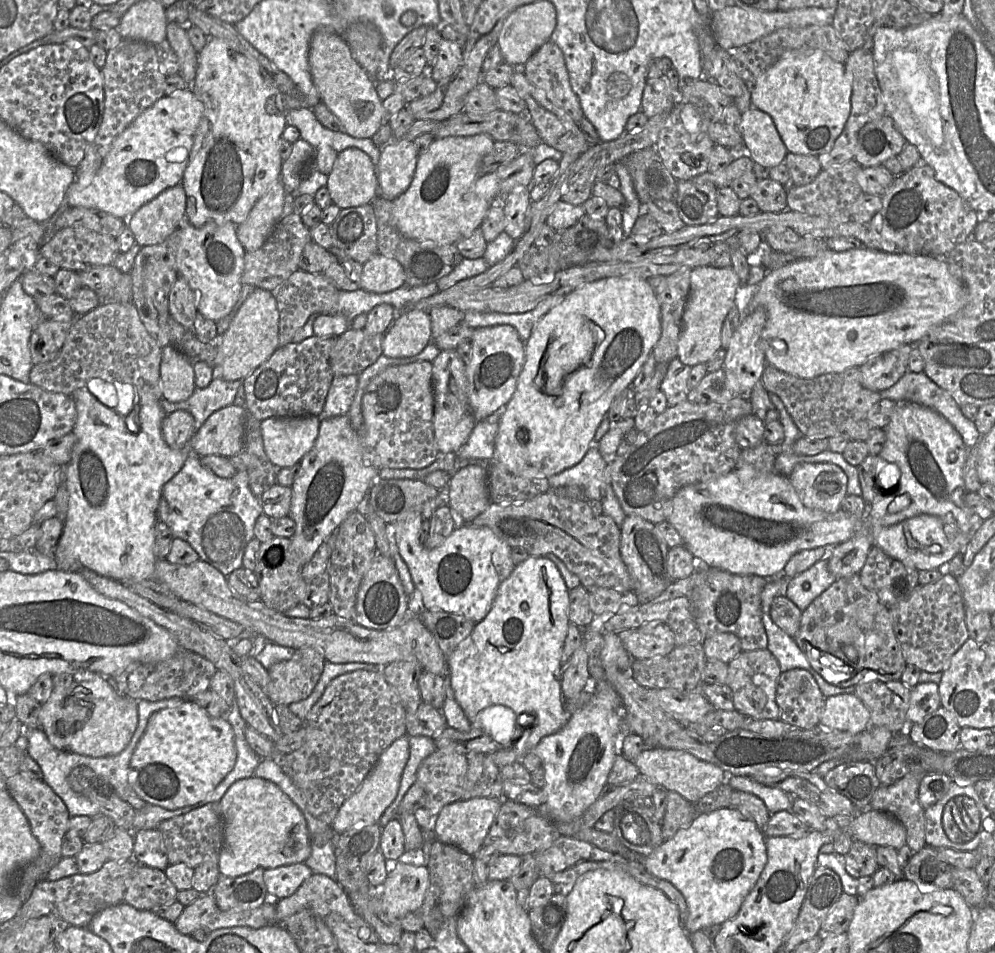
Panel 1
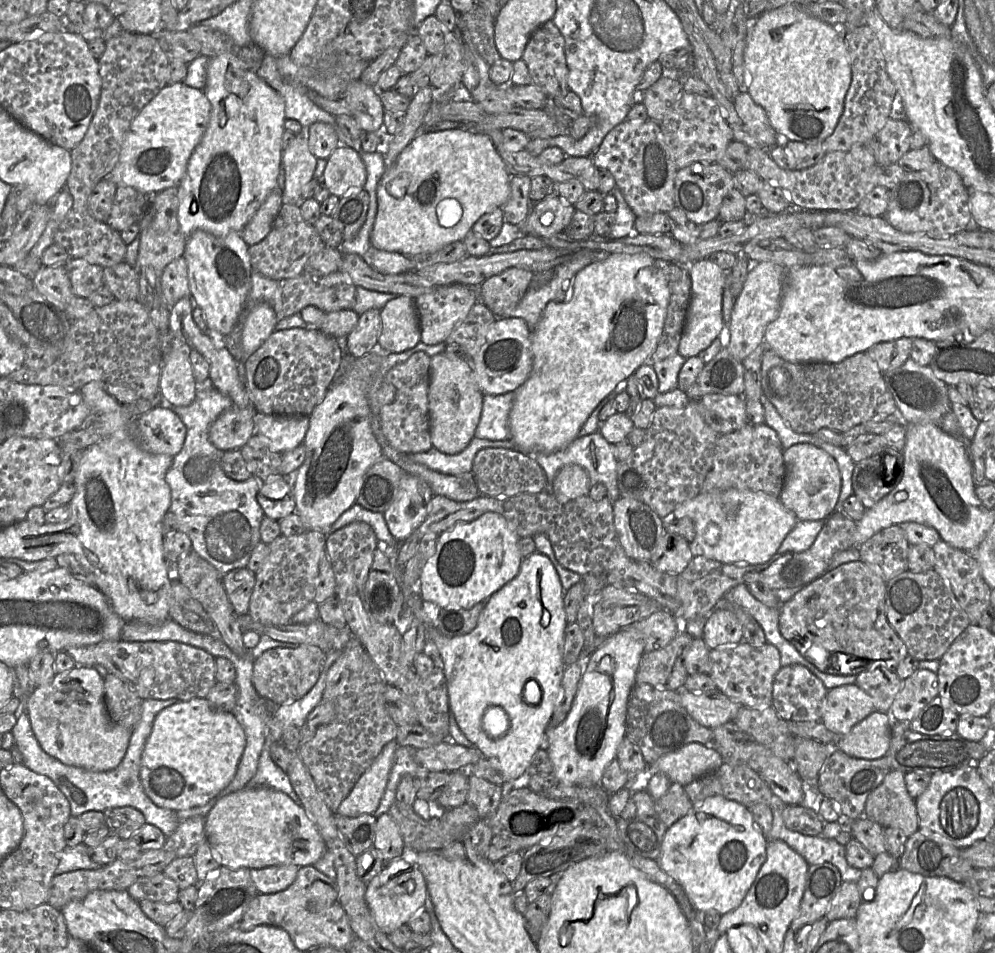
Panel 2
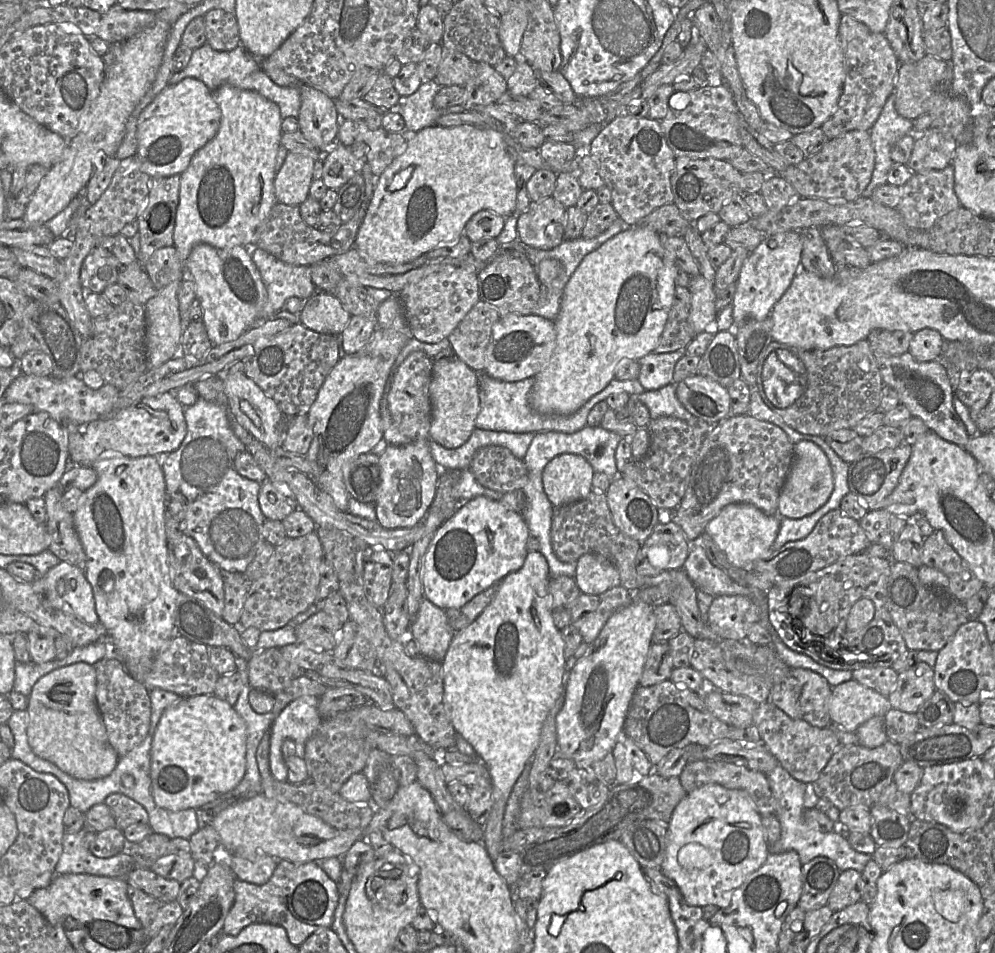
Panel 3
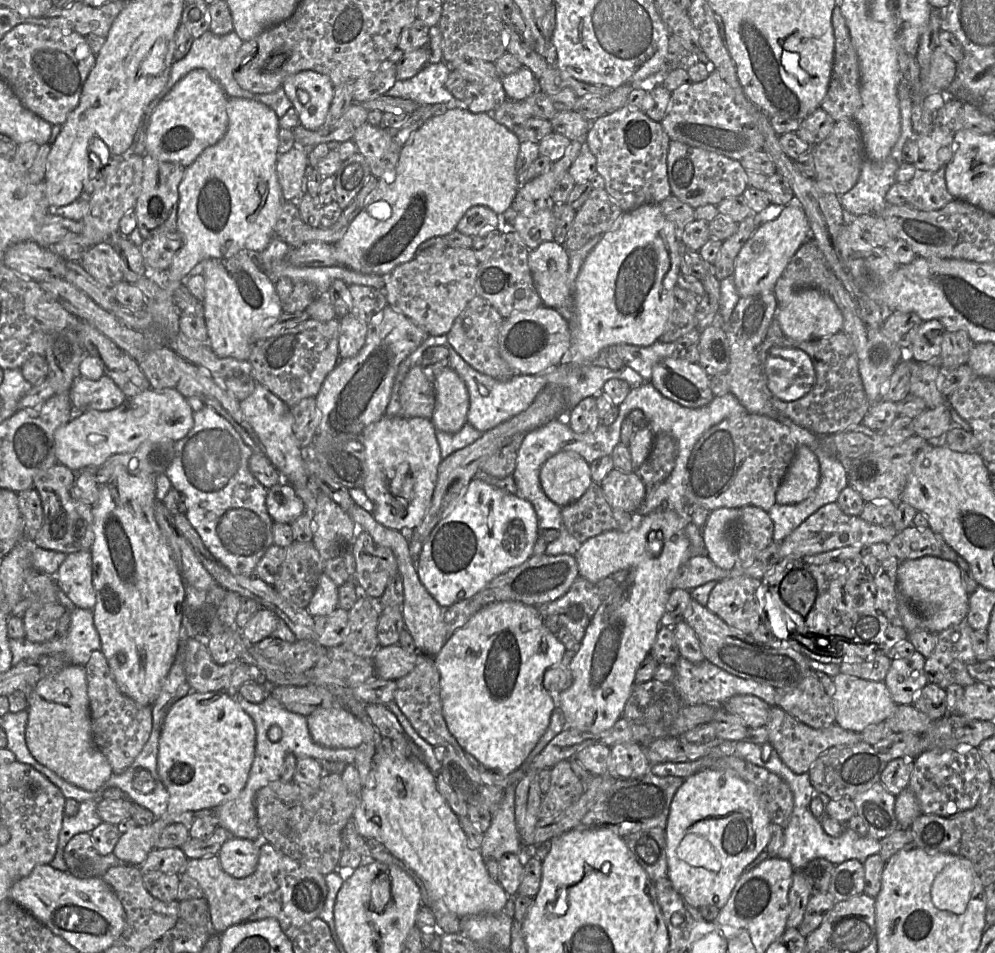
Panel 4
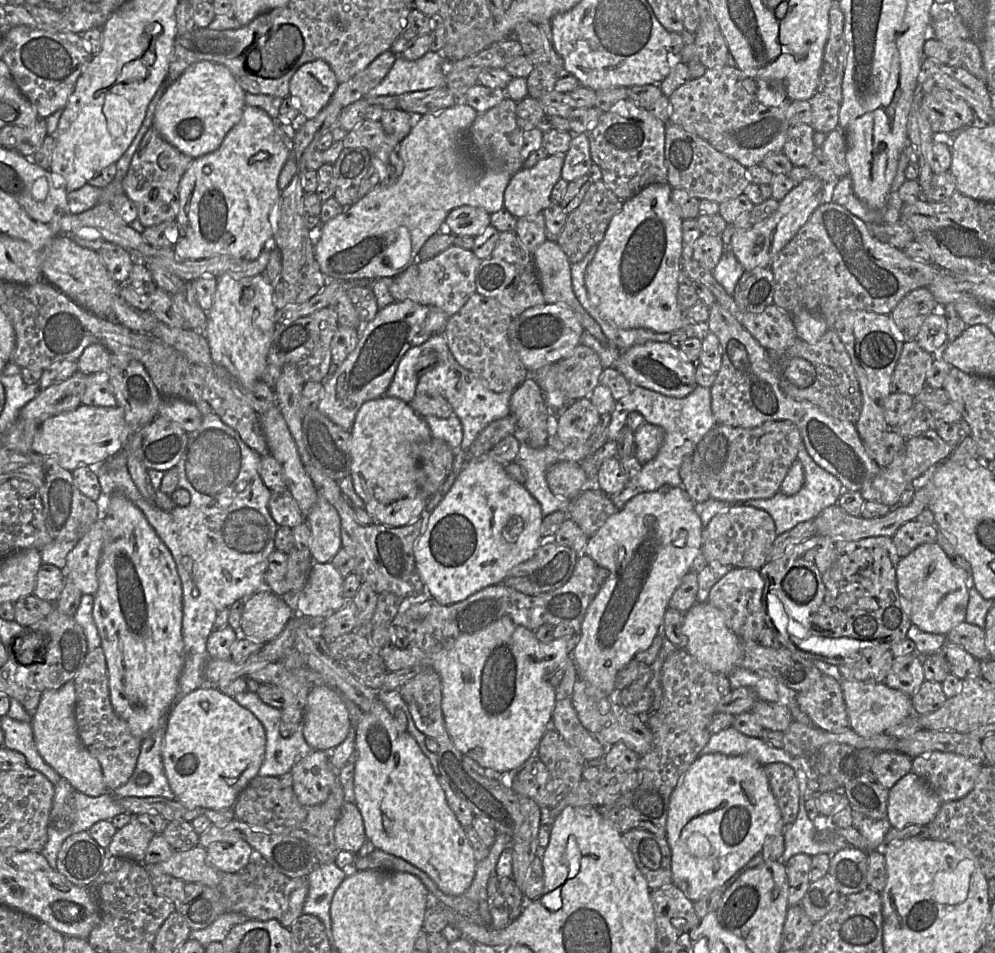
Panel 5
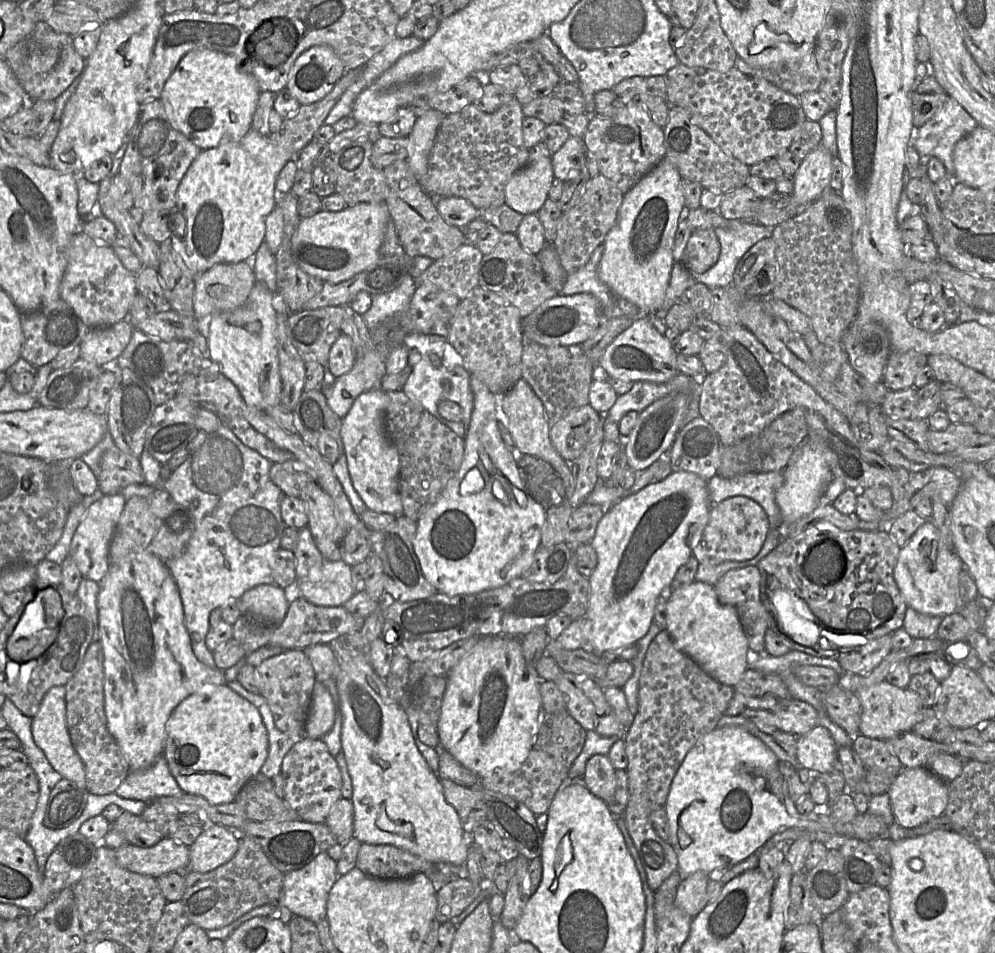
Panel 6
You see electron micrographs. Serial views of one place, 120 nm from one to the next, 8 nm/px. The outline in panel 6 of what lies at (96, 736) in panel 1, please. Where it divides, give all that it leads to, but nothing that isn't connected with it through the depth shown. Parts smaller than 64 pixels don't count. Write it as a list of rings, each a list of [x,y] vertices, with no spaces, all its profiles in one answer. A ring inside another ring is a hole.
[[[65,686],[52,687],[45,693],[38,712],[32,718],[32,735],[36,745],[62,778],[75,782],[81,788],[86,788],[85,766],[73,747],[67,728]]]

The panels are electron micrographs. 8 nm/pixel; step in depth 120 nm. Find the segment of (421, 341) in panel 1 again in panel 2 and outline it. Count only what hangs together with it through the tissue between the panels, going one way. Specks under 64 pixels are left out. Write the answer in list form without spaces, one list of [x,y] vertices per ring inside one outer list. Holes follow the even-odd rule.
[[[397,295],[380,309],[381,331],[378,349],[386,353],[400,353],[421,341],[421,328],[415,301]]]

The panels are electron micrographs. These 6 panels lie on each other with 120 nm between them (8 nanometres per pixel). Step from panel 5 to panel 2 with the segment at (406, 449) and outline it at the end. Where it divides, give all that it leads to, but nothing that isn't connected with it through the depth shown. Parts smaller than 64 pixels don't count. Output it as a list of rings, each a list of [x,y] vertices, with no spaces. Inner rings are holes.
[[[401,477],[397,495],[383,513],[389,532],[398,543],[408,539],[424,521],[432,497],[429,485],[420,477]]]

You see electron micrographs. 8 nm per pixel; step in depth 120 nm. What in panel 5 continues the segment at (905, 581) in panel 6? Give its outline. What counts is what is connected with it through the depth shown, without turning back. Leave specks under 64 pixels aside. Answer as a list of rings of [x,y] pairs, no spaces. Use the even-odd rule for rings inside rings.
[[[927,543],[900,558],[896,570],[897,589],[912,624],[928,633],[947,635],[965,621],[969,600],[966,572],[955,565],[940,545]]]

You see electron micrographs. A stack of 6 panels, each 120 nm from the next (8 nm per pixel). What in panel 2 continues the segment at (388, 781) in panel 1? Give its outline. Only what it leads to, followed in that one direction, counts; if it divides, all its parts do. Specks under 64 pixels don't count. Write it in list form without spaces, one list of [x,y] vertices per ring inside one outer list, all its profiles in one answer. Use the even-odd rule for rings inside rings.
[[[395,740],[384,746],[349,795],[341,802],[337,811],[339,815],[354,818],[375,813],[387,787],[397,748]]]

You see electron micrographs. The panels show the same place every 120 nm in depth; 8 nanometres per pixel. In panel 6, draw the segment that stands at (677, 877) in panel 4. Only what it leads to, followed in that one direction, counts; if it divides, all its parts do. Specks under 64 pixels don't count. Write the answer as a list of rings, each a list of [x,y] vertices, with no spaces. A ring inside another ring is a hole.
[[[739,726],[716,727],[689,750],[672,781],[665,810],[681,880],[697,871],[720,874],[750,855],[758,854],[759,849],[774,834],[787,828],[821,831],[866,842],[888,837],[885,821],[868,811],[858,813],[852,821],[846,823],[835,821],[830,815],[817,815],[813,811],[801,815],[788,794],[777,756],[760,739]]]

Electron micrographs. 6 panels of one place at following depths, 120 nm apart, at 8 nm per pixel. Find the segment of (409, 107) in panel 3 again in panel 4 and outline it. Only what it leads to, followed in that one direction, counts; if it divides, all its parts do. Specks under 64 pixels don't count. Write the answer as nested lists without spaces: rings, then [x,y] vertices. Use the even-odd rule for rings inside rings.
[[[444,61],[429,63],[414,77],[397,80],[387,94],[411,99],[420,106],[451,102],[456,98],[446,88],[449,72]]]

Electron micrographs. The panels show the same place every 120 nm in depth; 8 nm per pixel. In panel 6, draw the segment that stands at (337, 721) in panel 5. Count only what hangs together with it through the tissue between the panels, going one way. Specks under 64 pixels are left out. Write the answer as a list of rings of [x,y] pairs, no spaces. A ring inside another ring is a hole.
[[[316,680],[311,695],[310,711],[303,730],[304,736],[322,739],[332,729],[335,714],[330,692],[323,683]]]

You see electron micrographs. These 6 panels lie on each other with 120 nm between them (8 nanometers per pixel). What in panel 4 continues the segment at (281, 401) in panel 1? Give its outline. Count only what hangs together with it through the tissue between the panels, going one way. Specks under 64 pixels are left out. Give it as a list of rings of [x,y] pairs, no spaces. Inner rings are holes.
[[[309,317],[274,337],[256,341],[249,357],[256,383],[268,388],[289,407],[303,398],[316,397],[327,375],[338,364],[339,325],[339,318],[321,322]]]

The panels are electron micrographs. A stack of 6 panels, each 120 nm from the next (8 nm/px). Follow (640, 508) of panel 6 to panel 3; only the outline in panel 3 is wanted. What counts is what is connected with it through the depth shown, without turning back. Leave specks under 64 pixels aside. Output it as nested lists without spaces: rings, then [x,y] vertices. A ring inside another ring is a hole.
[[[586,553],[577,560],[575,581],[582,593],[596,595],[620,585],[620,575],[607,557]],[[636,600],[615,612],[570,671],[564,703],[556,717],[557,750],[566,758],[572,759],[577,767],[589,768],[591,763],[603,759],[612,752],[617,740],[624,734],[627,712],[633,695],[640,686],[643,668],[653,644],[652,637],[656,625],[654,608]]]

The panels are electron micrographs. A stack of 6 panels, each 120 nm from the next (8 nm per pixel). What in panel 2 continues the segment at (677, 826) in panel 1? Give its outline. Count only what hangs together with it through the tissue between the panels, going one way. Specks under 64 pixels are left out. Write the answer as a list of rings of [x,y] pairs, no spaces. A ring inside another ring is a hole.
[[[671,783],[661,798],[654,800],[654,808],[661,821],[668,828],[687,815],[693,808],[682,785]]]

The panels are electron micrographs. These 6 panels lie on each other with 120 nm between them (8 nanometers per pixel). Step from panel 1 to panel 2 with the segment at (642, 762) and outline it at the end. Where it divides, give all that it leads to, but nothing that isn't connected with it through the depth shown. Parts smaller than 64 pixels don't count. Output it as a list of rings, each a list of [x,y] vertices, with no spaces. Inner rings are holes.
[[[690,743],[659,757],[653,764],[647,766],[647,772],[663,773],[672,783],[685,786],[715,771],[723,763],[721,755],[712,746]]]

